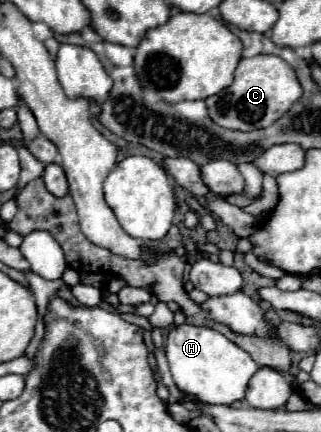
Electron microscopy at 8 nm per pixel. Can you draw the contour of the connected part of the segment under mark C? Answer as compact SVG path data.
M255 55L249 59L243 57L235 69L233 83L221 93L207 97L205 103L209 109L209 117L219 127L237 131L255 131L275 123L301 97L301 93L303 91L297 81L297 75L281 57Z

